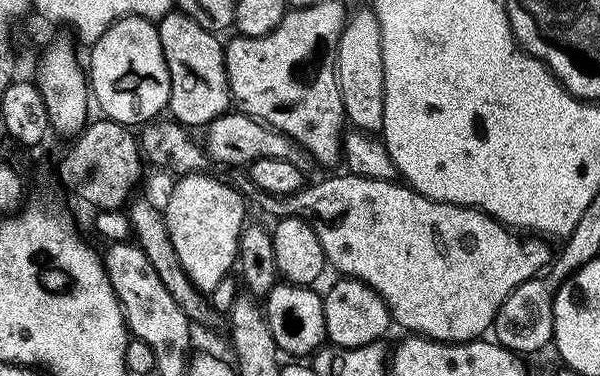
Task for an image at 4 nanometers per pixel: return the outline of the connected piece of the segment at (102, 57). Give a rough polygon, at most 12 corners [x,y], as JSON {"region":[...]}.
{"region":[[120,17],[86,61],[105,118],[140,127],[168,109],[156,25]]}

